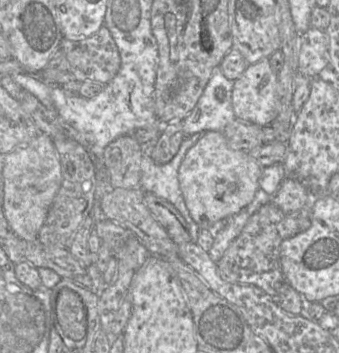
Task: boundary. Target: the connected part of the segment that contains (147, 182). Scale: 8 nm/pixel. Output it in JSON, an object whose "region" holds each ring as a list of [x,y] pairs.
{"region":[[[199,132],[185,137],[176,155],[171,161],[165,164],[157,164],[151,157],[152,150],[159,137],[156,136],[150,141],[141,144],[142,159],[140,188],[144,192],[151,192],[174,205],[189,227],[189,234],[192,243],[197,242],[200,227],[193,220],[186,207],[179,185],[178,172],[186,152],[202,137],[204,133],[205,132]]]}

